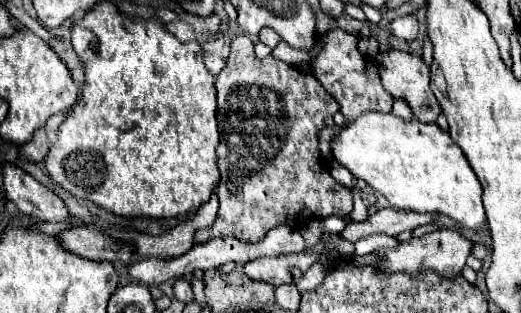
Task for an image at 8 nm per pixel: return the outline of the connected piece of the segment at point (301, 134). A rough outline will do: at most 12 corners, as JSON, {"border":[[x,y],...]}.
{"border":[[232,40],[218,216],[196,242],[346,216],[320,160],[340,104]]}

